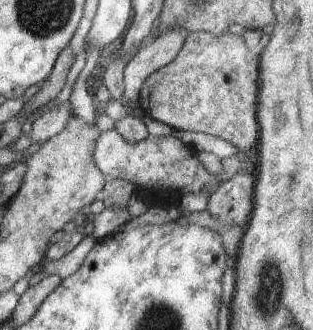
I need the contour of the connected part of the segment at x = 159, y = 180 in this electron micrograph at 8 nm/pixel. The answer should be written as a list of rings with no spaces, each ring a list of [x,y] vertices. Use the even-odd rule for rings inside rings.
[[[115,128],[105,132],[101,132],[94,149],[94,158],[97,167],[104,173],[106,177],[119,178],[131,182],[137,192],[141,193],[146,199],[151,199],[153,204],[161,207],[175,204],[178,198],[188,193],[204,193],[214,194],[223,182],[231,179],[239,172],[255,175],[255,160],[253,154],[246,152],[237,152],[222,160],[222,172],[217,175],[211,173],[198,158],[196,151],[191,146],[184,144],[177,137],[173,136],[152,136],[149,134],[145,139],[139,143],[127,141]]]

